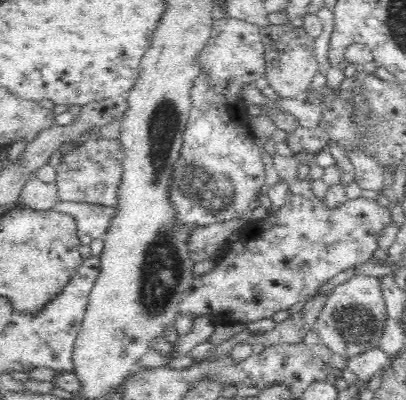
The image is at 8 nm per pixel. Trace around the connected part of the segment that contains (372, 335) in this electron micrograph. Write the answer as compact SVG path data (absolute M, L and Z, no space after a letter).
M356 273L345 283L338 284L329 293L328 301L316 320L316 331L322 340L345 358L378 348L390 319L382 289L382 278Z

